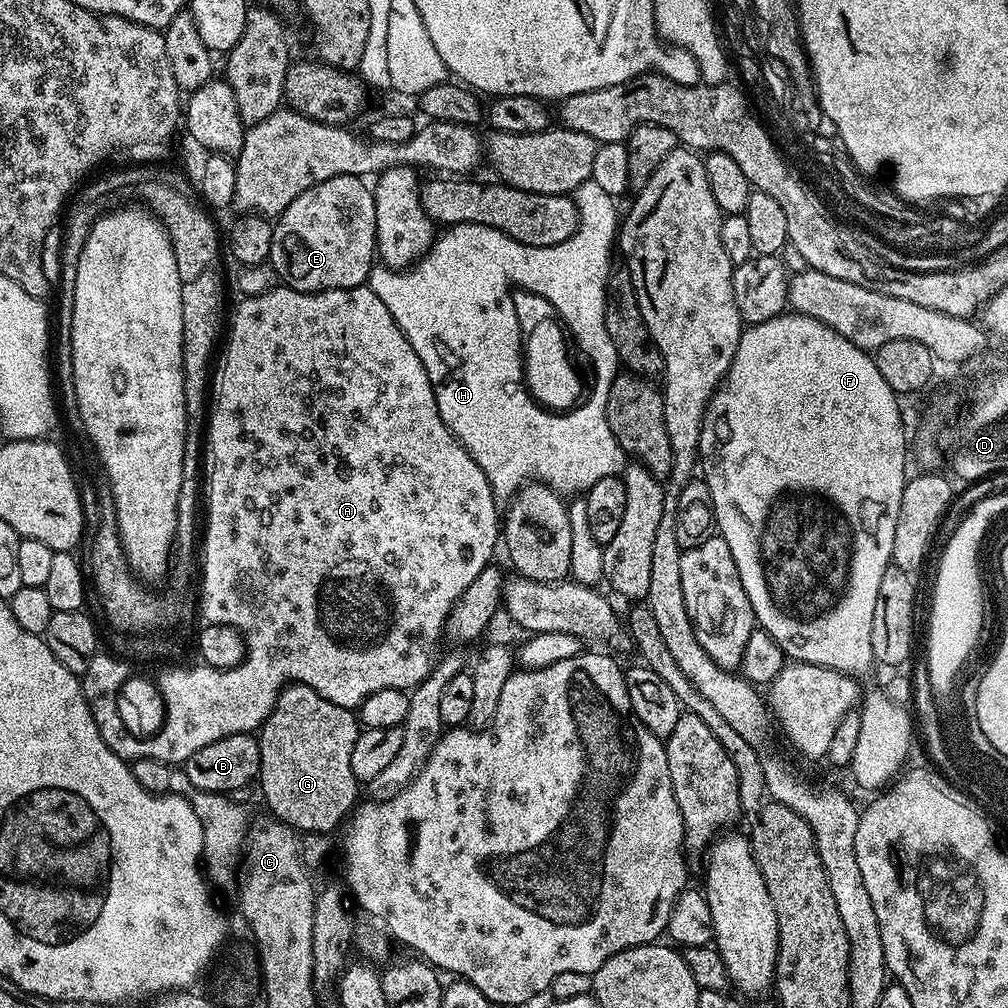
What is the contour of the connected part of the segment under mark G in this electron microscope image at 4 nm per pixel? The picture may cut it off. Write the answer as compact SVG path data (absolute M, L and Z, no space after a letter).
M289 683L282 691L280 697L276 700L276 705L272 708L272 713L264 719L263 724L258 729L258 739L260 741L260 774L258 785L260 792L264 795L264 800L268 803L268 808L273 817L279 820L281 824L288 825L289 828L300 834L332 834L332 831L339 829L345 823L346 817L357 807L356 788L358 782L354 778L354 770L350 770L350 754L354 754L354 742L360 737L362 731L358 723L358 716L351 708L343 708L310 690L310 686L305 684Z

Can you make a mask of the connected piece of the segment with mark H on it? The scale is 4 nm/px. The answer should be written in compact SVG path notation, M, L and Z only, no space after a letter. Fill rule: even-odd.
M592 179L582 182L576 188L574 199L580 221L578 230L573 236L566 238L566 242L558 242L554 246L530 246L523 240L510 238L499 232L497 228L491 228L485 224L453 224L437 235L432 242L432 247L411 268L397 270L376 266L373 267L366 281L367 287L372 288L374 294L378 294L378 298L382 298L386 310L390 310L396 325L400 327L402 334L406 334L410 346L414 346L414 354L418 354L418 358L422 358L422 366L426 366L426 374L432 383L434 398L438 402L438 414L442 418L442 422L446 422L446 426L452 431L457 442L467 450L470 458L474 458L474 462L478 462L478 466L482 466L482 474L486 474L492 487L492 493L500 502L515 496L529 482L542 483L548 488L553 488L555 492L565 498L576 498L602 478L620 476L626 467L626 453L618 446L618 442L610 430L610 422L606 418L606 398L610 398L610 386L618 375L621 363L620 359L616 357L616 347L606 330L604 321L608 278L614 271L612 252L614 256L614 245L618 240L618 229L622 223L622 216L619 211L616 213L617 197L606 194L606 190L602 190L602 186L598 186L598 182L594 182ZM512 284L517 284L517 289L520 290L536 288L536 292L544 292L544 296L548 296L548 300L552 300L552 304L556 304L556 312L564 312L564 316L560 320L568 320L568 324L572 324L572 332L576 332L576 340L580 340L580 348L584 348L584 368L588 368L588 380L592 380L592 396L588 396L588 404L584 404L584 408L580 408L580 412L572 412L572 416L544 416L544 412L536 412L536 408L532 408L532 404L528 404L528 396L524 396L524 391L520 388L520 360L516 360L516 335L522 331L522 324L520 325L520 320L516 317L516 304L512 301Z

